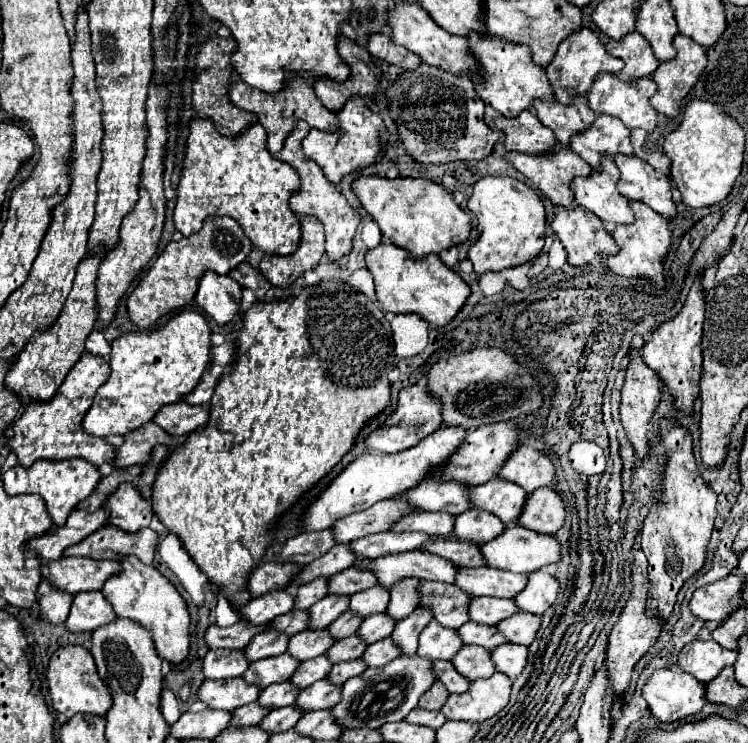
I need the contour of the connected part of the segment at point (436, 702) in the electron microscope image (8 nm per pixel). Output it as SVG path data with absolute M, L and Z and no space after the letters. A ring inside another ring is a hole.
M434 682L432 688L428 688L428 690L420 696L418 708L424 708L424 710L440 710L446 698L448 698L448 690L444 688L444 684Z

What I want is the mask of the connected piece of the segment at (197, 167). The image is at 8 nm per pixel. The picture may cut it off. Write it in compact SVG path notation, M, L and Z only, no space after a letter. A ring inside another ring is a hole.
M194 118L190 120L188 130L190 134L186 138L186 156L182 162L182 174L176 188L176 208L174 208L176 230L182 232L184 236L190 236L192 232L198 232L204 218L230 216L242 226L244 234L256 248L264 250L266 254L282 254L282 256L292 254L300 242L300 218L288 208L288 198L294 190L298 190L300 178L290 164L274 158L266 150L264 128L258 122L254 122L238 136L222 136L212 126L210 120Z

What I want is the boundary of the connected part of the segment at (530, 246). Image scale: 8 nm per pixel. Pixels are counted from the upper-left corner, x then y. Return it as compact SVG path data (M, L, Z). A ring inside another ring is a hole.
M486 176L474 184L474 192L468 198L468 210L478 220L478 238L468 248L468 260L474 272L500 272L504 268L520 266L530 262L544 246L546 214L540 196L516 178L494 178Z

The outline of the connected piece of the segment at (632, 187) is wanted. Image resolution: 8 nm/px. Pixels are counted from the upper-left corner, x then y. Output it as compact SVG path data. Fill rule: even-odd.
M616 154L614 162L620 170L616 186L626 198L640 200L666 218L676 216L676 206L670 194L672 186L666 174L656 172L648 162L638 156Z

